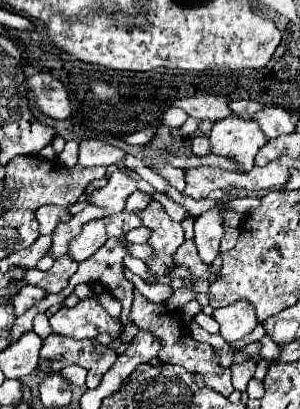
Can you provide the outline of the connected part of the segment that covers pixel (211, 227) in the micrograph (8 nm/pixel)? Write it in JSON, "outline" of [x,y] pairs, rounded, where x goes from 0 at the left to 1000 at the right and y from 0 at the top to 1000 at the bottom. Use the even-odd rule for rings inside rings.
{"outline":[[[747,465],[747,479],[727,489],[727,504],[700,509],[653,538],[653,572],[647,572],[647,597],[667,616],[667,631],[680,641],[713,641],[733,592],[747,582],[747,518],[760,513],[760,499],[793,484],[787,465]]]}

